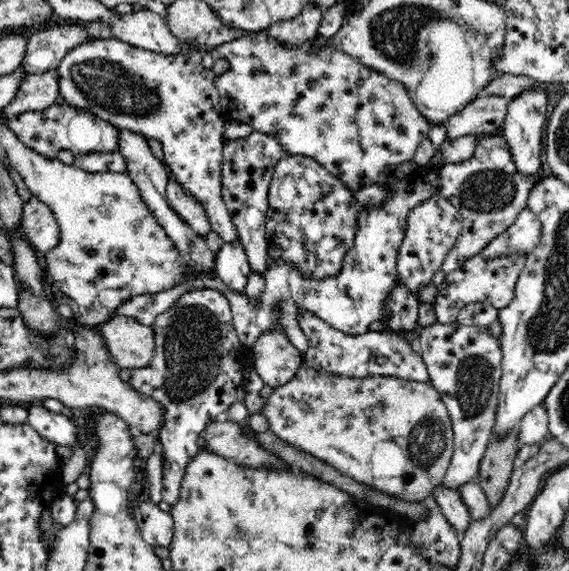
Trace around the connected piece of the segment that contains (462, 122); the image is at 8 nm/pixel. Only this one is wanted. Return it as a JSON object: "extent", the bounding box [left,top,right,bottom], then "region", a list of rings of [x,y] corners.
{"extent":[443,95,509,139],"region":[[[481,95],[471,105],[467,105],[457,115],[449,117],[443,125],[447,131],[447,139],[459,137],[483,137],[483,135],[499,135],[499,129],[505,123],[509,103],[501,95]]]}

